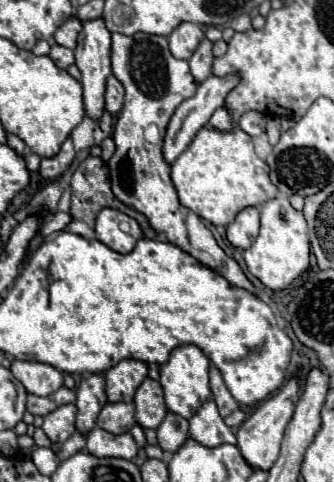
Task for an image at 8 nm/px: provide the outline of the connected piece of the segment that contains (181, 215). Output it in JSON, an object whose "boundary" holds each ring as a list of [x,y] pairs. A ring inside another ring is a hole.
{"boundary":[[[136,32],[132,36],[112,34],[112,74],[124,84],[126,98],[124,108],[114,126],[114,142],[116,152],[108,160],[110,172],[110,188],[114,196],[144,214],[150,226],[168,238],[170,244],[178,246],[182,252],[196,258],[202,266],[214,270],[224,276],[232,286],[244,288],[248,292],[256,292],[254,284],[246,278],[240,264],[226,256],[226,252],[218,246],[212,232],[204,226],[204,222],[188,208],[178,202],[176,190],[170,180],[170,164],[162,156],[162,142],[150,144],[144,138],[144,130],[148,126],[156,126],[160,138],[164,138],[166,126],[174,114],[174,110],[198,90],[198,82],[194,80],[190,66],[186,60],[178,60],[172,56],[168,48],[168,40],[164,36],[152,36],[144,32]]]}

